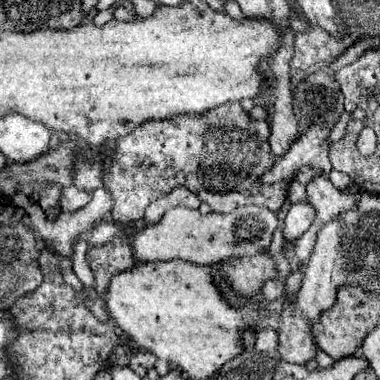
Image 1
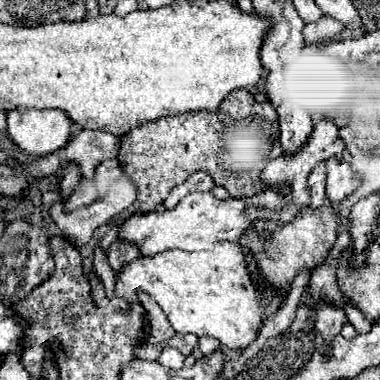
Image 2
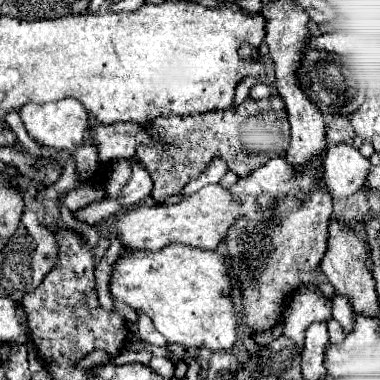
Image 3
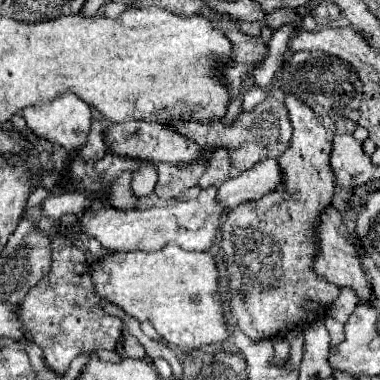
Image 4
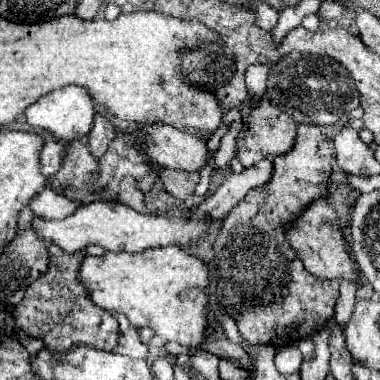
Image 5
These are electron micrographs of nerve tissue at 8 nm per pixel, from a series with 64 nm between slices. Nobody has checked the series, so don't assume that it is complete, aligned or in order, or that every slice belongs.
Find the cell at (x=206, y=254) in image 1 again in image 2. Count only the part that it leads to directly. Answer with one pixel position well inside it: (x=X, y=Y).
(x=201, y=224)

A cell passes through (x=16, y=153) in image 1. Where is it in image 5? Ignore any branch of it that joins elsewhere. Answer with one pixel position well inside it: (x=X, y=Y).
(x=69, y=113)

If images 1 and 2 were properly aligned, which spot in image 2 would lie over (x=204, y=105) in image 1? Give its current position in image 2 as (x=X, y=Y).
(x=215, y=93)

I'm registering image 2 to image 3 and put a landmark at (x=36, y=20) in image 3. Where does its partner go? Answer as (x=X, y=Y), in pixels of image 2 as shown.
(x=25, y=27)

